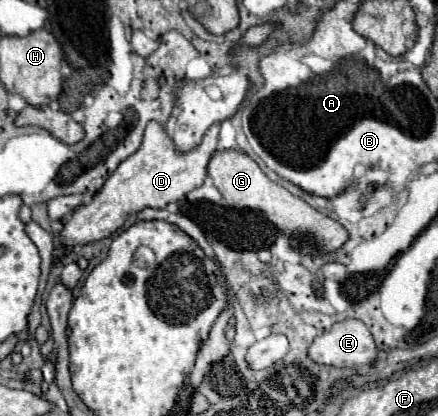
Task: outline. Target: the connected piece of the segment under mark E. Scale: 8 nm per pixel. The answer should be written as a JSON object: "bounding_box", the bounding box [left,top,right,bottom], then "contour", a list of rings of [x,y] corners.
{"bounding_box":[308,318,378,368],"contour":[[[354,318],[336,322],[328,332],[316,336],[308,348],[308,356],[316,364],[336,368],[368,366],[376,360],[378,348],[370,330]]]}

